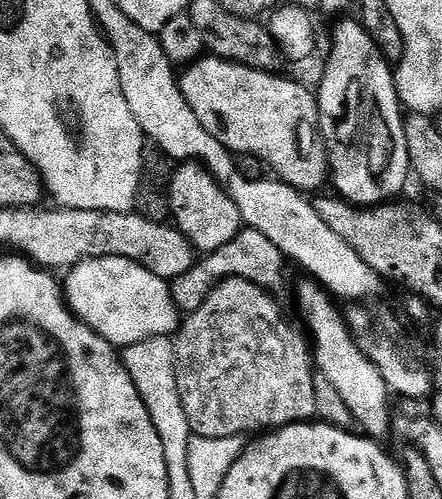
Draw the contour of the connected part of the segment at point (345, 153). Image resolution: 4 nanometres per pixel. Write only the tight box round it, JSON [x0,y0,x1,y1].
[317,19,412,207]

